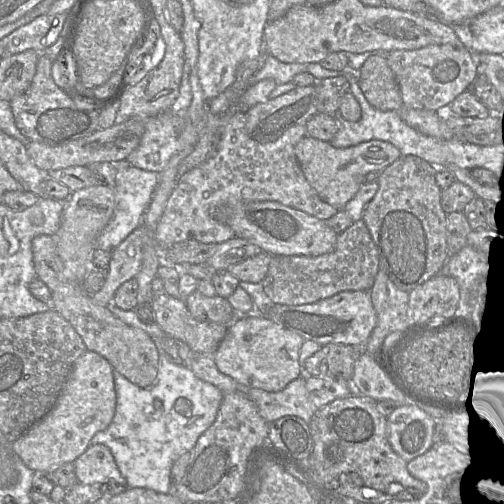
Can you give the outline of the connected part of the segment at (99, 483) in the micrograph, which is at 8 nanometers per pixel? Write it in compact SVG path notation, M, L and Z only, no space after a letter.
M90 444L74 466L78 482L99 487L103 495L115 496L130 488L104 444Z

